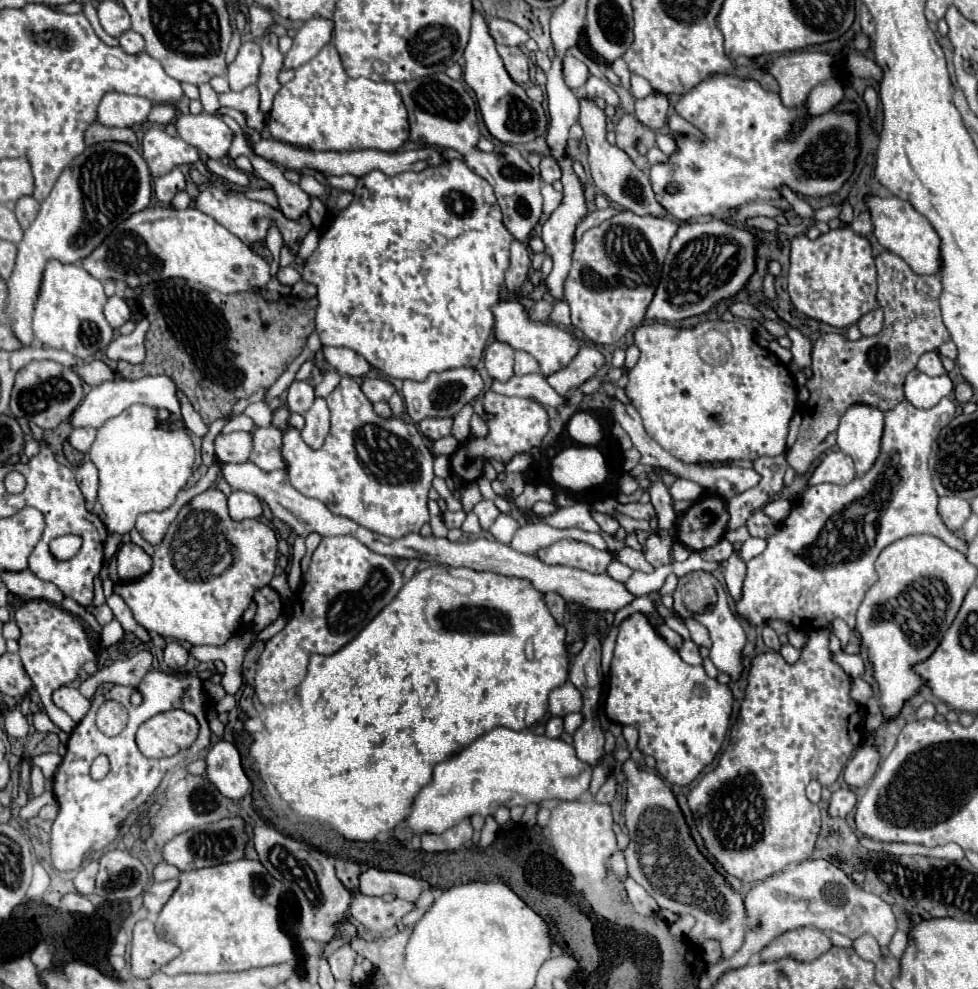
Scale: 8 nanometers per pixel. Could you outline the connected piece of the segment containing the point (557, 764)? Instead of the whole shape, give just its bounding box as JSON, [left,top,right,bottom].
[394,727,592,845]

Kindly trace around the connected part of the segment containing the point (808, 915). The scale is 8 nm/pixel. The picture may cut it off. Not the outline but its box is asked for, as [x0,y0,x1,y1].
[732,861,896,969]

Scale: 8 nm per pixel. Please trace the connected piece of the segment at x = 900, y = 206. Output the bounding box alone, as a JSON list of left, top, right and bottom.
[866,197,942,275]

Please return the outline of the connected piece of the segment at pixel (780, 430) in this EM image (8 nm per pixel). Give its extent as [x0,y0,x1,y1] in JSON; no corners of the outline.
[626,321,796,464]

